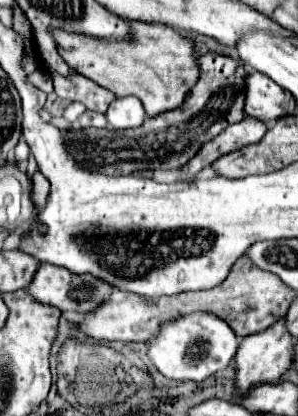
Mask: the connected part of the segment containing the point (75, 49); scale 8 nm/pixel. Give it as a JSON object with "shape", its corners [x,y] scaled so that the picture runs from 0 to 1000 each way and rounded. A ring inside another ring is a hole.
{"shape":[[[527,55],[433,60],[446,75],[446,99],[433,103],[339,103],[332,94],[285,94],[279,84],[218,84],[218,75],[191,75],[205,137],[252,171],[312,190],[326,204],[366,214],[393,233],[460,233],[500,281],[607,257],[621,228],[668,190],[648,89],[621,89],[621,79],[574,65],[540,65]]]}

